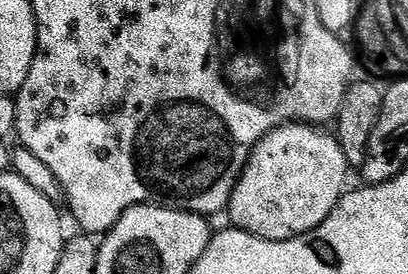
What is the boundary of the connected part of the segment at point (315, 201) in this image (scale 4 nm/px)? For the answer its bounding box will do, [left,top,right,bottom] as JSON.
[226,124,350,242]

